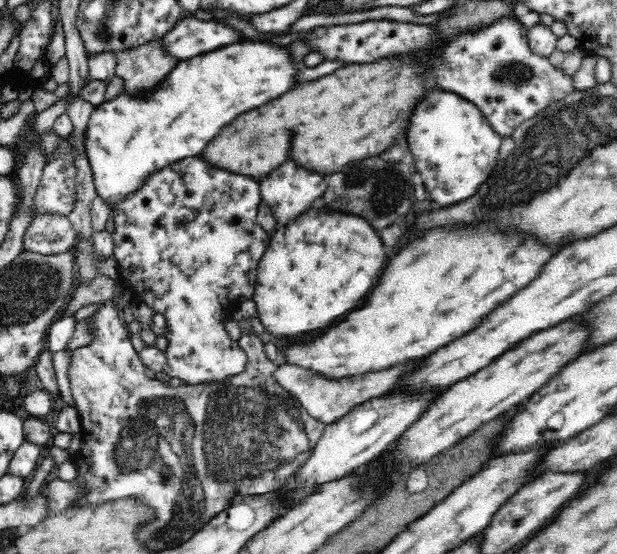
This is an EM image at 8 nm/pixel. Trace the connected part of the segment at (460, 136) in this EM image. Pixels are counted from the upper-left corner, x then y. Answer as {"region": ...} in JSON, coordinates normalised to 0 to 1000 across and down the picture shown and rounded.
{"region":[[[692,162],[666,199],[666,235],[660,235],[656,256],[673,292],[669,309],[689,329],[694,359],[724,372],[773,347],[802,300],[815,253],[770,186],[731,164]]]}

